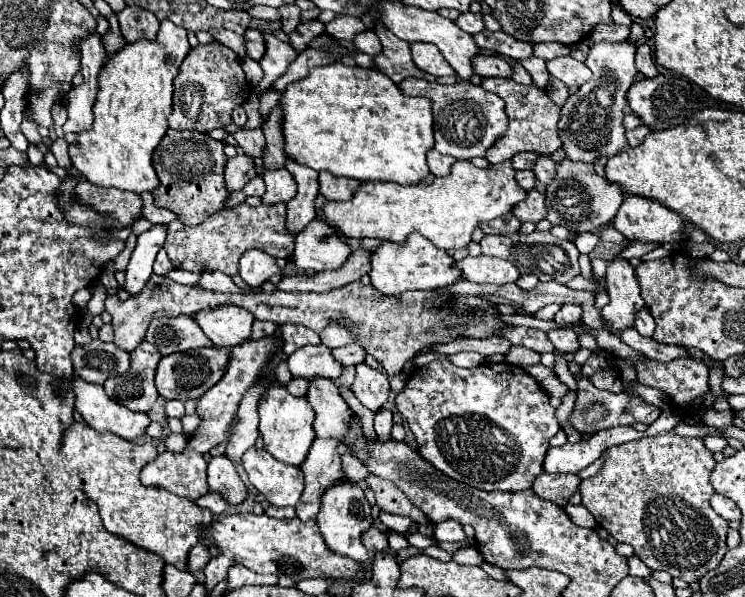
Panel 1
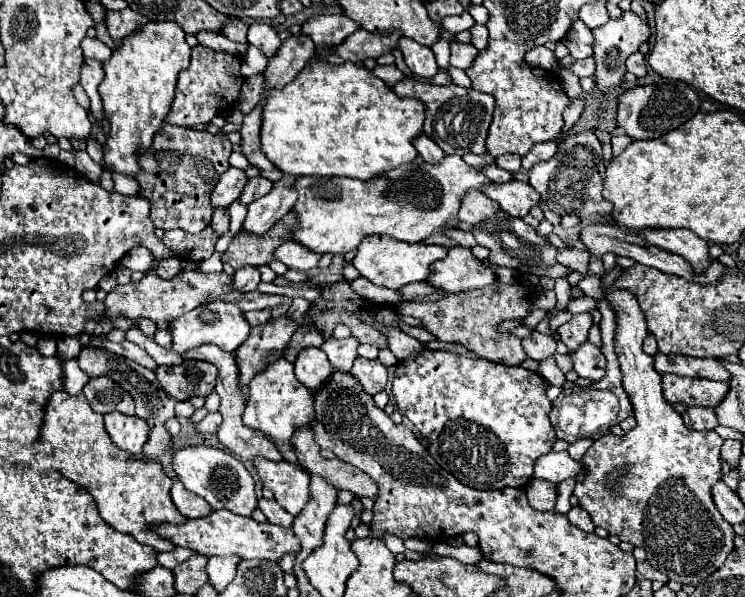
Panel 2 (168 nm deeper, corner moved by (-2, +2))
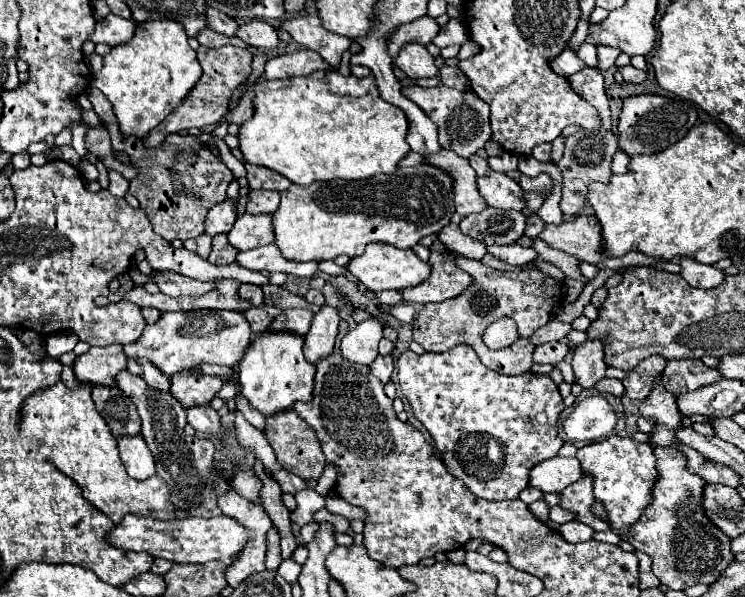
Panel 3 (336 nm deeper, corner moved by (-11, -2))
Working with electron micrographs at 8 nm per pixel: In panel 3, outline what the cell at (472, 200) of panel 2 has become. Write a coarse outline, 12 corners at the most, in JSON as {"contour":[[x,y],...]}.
{"contour":[[441,149],[425,163],[451,173],[453,203],[459,215],[487,207],[477,193],[475,171],[467,159]]}

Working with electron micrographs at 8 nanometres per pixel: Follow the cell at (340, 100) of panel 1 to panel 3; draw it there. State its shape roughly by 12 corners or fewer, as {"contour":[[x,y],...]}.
{"contour":[[375,79],[255,83],[243,161],[295,185],[393,173],[407,117]]}

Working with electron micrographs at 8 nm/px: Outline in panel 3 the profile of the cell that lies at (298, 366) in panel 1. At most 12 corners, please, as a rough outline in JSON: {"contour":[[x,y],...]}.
{"contour":[[377,319],[357,323],[341,339],[347,361],[371,365],[383,337]]}

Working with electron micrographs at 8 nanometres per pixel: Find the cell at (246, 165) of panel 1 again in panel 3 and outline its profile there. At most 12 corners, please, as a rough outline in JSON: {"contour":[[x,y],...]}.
{"contour":[[233,179],[227,201],[207,213],[205,235],[229,233],[237,219],[239,183]]}

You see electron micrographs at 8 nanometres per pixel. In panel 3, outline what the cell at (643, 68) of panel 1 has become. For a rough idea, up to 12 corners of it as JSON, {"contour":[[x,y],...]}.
{"contour":[[633,65],[621,67],[625,83],[643,83],[647,73]]}

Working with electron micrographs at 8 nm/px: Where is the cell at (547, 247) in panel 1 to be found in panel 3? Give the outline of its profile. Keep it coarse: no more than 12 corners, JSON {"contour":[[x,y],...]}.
{"contour":[[487,207],[465,215],[459,229],[485,245],[523,237],[525,217]]}

